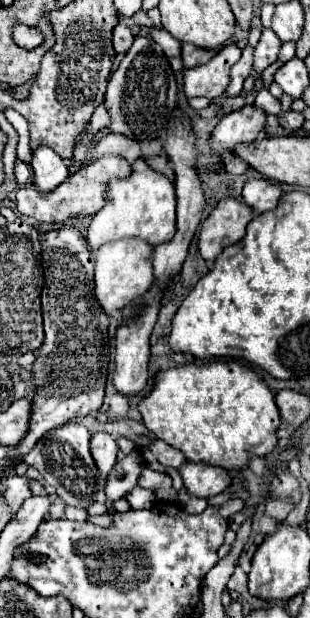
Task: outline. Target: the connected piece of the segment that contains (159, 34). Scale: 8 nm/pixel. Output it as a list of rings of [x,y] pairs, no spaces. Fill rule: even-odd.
[[[164,29],[150,31],[150,39],[154,39],[164,49],[164,53],[166,53],[174,71],[184,71],[184,67],[182,67],[182,43],[178,43],[178,39],[174,39]]]

